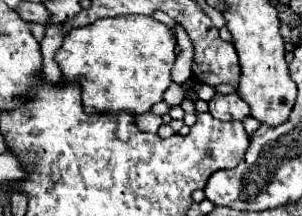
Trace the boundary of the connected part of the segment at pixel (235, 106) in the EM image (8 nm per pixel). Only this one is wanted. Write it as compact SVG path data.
M217 93L209 101L209 113L221 121L233 121L233 119L241 121L243 117L249 115L249 105L237 93L231 93L231 95Z

